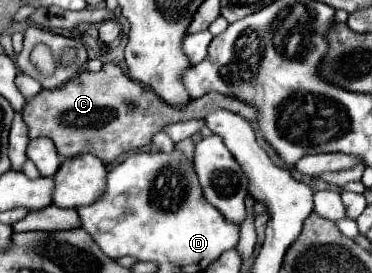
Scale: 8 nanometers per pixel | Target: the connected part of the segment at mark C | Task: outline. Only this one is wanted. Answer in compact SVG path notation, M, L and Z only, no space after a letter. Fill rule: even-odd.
M106 63L98 73L80 73L60 89L40 91L26 103L22 117L28 125L30 139L50 137L62 157L92 153L108 165L122 153L148 145L150 137L164 125L184 119L202 119L210 109L228 109L248 121L258 121L254 105L246 105L246 101L238 101L236 97L226 97L222 93L206 93L182 109L172 107L152 89L130 79L118 65Z

